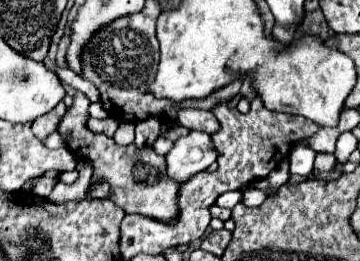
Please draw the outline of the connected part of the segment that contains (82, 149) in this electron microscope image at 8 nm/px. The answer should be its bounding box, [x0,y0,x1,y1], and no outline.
[59,92,181,224]

